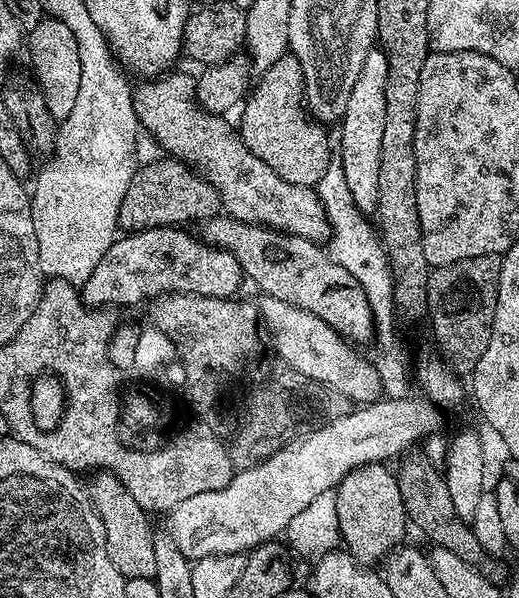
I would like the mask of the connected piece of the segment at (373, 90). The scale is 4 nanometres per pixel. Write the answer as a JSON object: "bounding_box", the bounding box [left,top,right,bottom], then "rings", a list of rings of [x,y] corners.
{"bounding_box":[336,49,388,213],"rings":[[[375,49],[364,57],[364,66],[360,69],[360,77],[356,77],[356,86],[352,88],[352,97],[348,97],[346,112],[340,120],[342,136],[336,139],[336,155],[342,161],[344,175],[348,180],[348,189],[352,189],[352,197],[363,213],[370,213],[378,206],[378,186],[380,185],[380,140],[384,130],[384,89],[388,82],[388,57],[385,51]]]}

